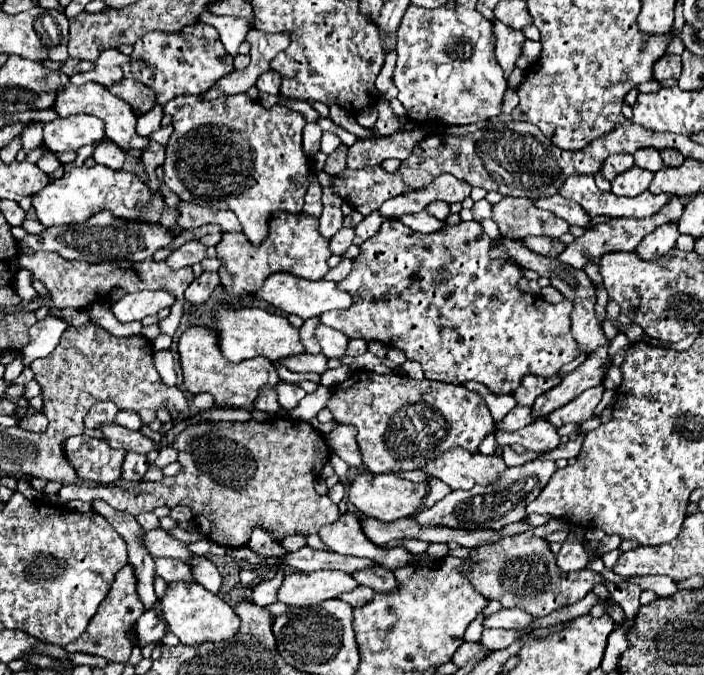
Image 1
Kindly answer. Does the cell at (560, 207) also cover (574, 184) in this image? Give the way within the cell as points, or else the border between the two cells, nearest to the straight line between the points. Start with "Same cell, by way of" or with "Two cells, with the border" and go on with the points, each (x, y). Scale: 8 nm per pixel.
Two cells, with the border (558, 194), (567, 199), (572, 199), (576, 204), (579, 204), (585, 210), (585, 213), (590, 215), (590, 218)

